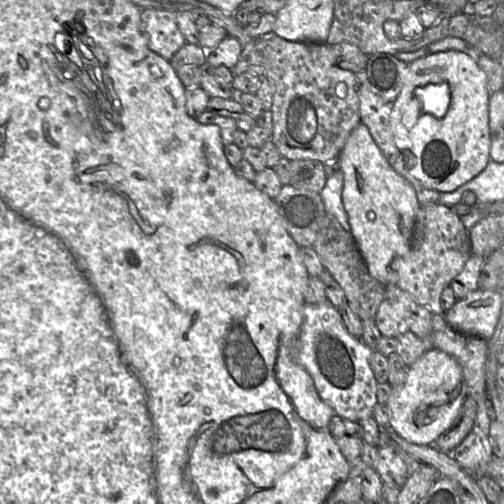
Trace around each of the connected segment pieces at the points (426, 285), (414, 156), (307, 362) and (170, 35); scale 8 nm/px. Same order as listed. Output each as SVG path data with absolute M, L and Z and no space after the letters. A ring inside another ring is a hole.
M440 203L420 205L408 253L391 263L396 284L432 314L445 314L441 294L471 257L468 230L452 208Z
M456 50L429 53L409 63L403 87L392 104L391 129L396 147L402 154L408 172L425 187L439 192L453 192L476 177L490 162L491 136L489 128L489 100L486 73L471 56ZM447 83L450 99L446 113L436 116L424 110L415 91L427 84Z
M330 301L305 303L297 339L297 360L311 378L320 398L335 414L350 421L359 422L373 416L373 409L378 403L378 382L371 368L372 353L361 338L348 332L340 310Z
M156 8L142 9L141 25L148 47L165 60L170 61L186 44L177 25L176 12Z

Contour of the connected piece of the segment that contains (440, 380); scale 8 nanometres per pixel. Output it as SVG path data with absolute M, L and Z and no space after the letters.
M430 347L408 368L405 382L392 388L386 403L390 425L413 444L433 445L453 424L467 396L467 384L458 361L444 351Z

